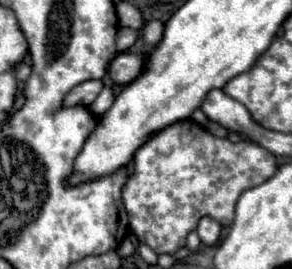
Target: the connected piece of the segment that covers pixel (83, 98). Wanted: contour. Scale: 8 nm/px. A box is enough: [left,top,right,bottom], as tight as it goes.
[65,80,103,106]

